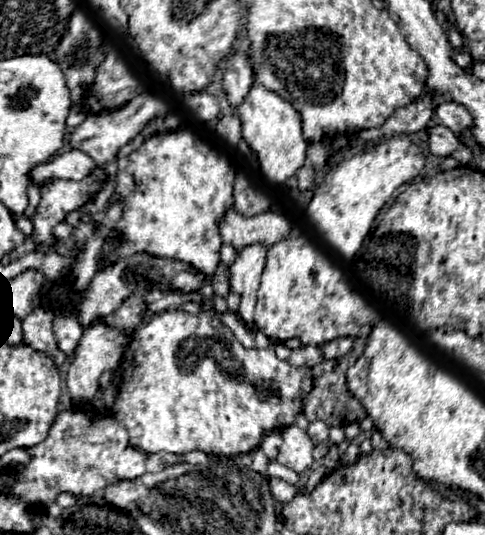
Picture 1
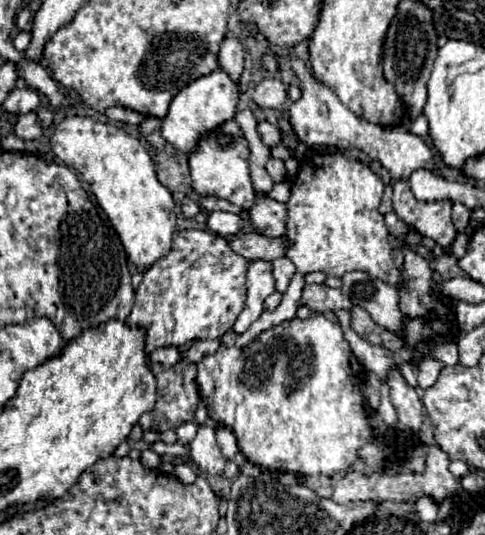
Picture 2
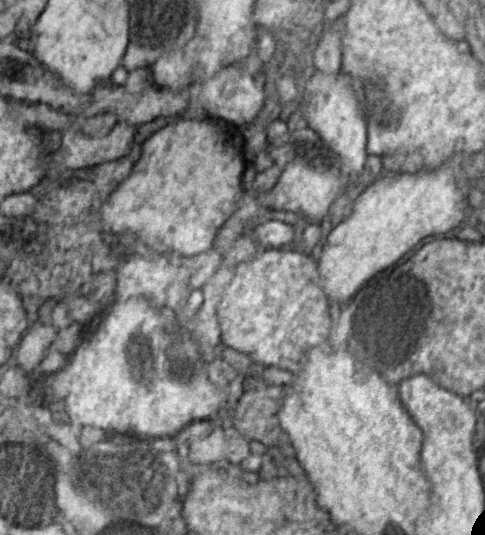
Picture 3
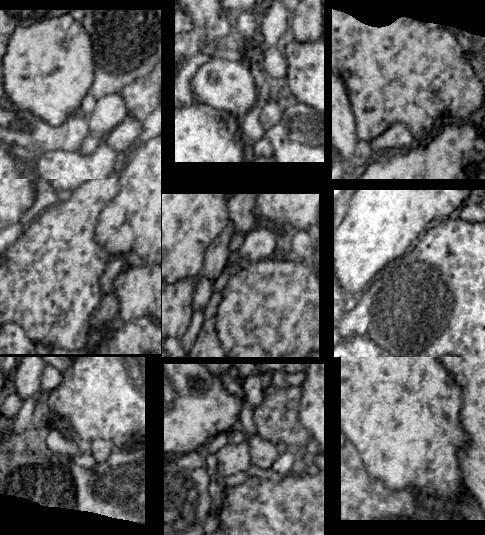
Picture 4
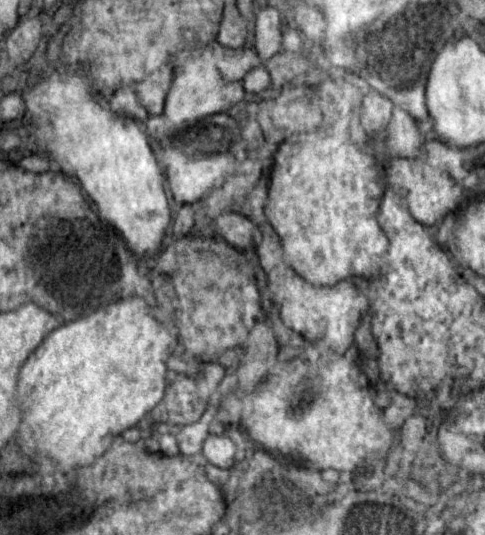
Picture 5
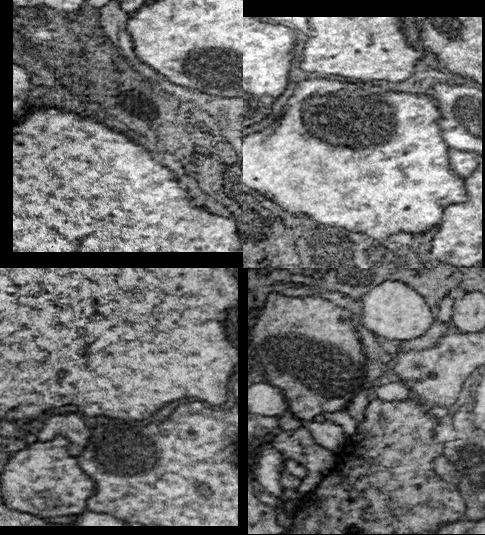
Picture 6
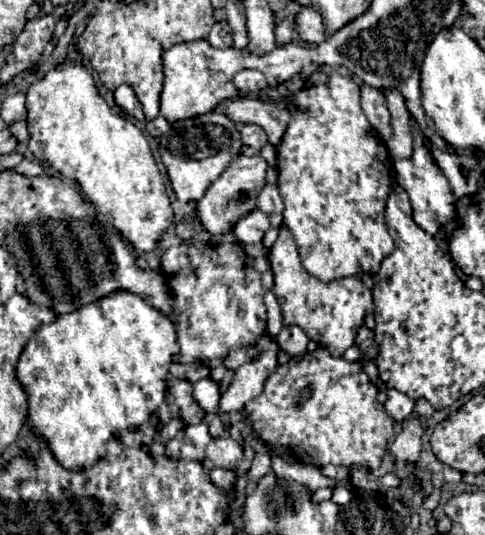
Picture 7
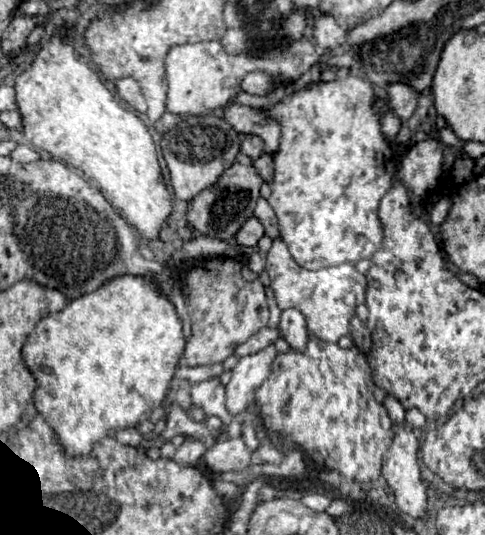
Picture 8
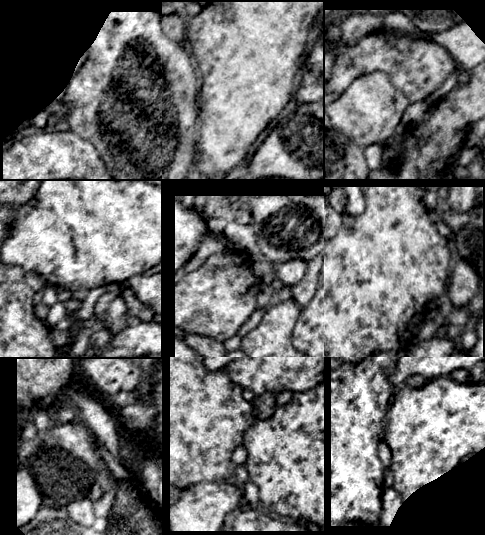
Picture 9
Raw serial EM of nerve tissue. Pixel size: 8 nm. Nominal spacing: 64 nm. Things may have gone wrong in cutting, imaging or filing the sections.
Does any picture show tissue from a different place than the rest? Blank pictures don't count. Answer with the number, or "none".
6

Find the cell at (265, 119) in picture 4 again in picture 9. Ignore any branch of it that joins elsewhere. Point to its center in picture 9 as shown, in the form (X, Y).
(338, 199)

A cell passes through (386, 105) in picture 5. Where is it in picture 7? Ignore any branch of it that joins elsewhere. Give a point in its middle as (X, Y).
(374, 106)

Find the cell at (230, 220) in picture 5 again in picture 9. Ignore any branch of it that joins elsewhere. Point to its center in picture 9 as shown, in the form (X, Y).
(290, 272)

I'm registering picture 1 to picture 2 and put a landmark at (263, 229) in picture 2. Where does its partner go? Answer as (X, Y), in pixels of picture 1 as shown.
(257, 209)

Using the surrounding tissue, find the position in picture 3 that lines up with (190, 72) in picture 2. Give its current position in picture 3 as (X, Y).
(357, 100)

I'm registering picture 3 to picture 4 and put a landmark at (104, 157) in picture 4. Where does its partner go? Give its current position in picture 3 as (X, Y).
(125, 128)

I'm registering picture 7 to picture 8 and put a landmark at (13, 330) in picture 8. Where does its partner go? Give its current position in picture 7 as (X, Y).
(10, 340)

